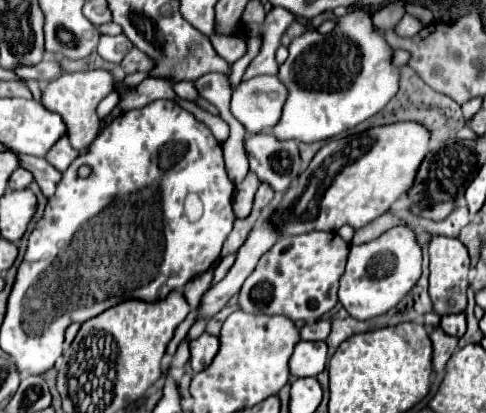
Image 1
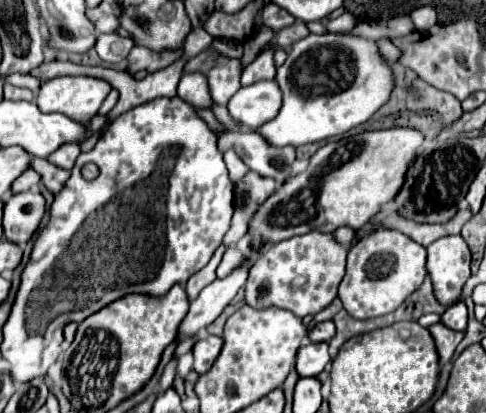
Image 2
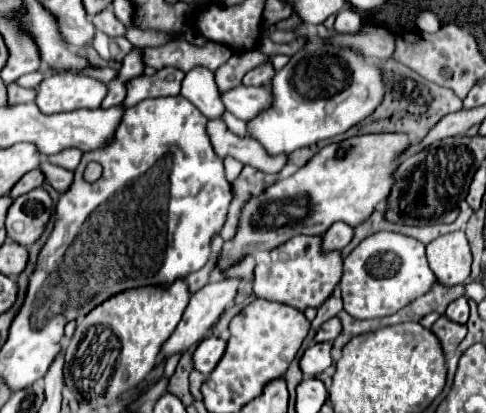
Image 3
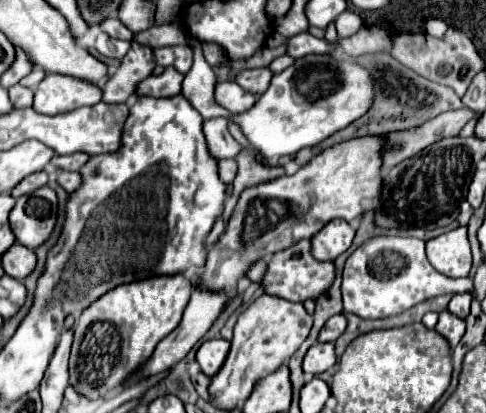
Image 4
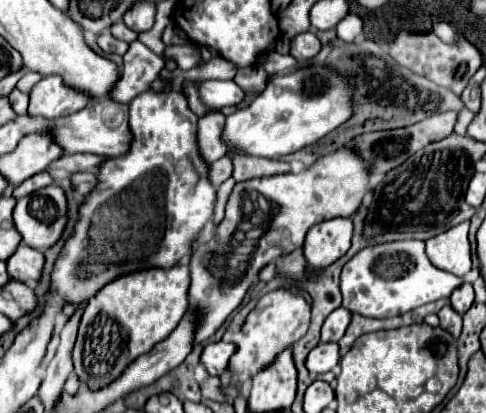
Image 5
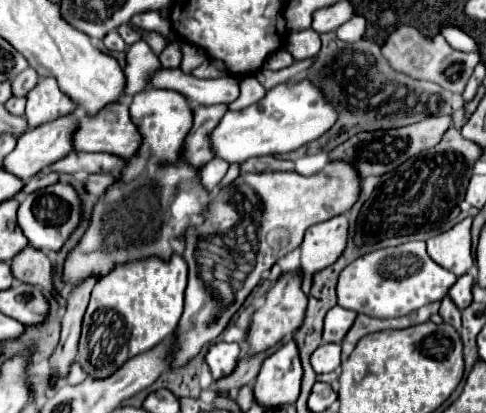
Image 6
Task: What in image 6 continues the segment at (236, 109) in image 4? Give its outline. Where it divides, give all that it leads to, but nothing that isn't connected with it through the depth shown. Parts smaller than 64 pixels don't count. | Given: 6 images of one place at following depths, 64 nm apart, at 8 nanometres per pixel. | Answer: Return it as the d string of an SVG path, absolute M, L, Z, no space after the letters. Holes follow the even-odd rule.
M158 70L152 80L152 88L168 88L184 94L192 104L212 106L212 104L230 104L240 96L238 80L234 76L228 78L212 78L200 80L180 70Z

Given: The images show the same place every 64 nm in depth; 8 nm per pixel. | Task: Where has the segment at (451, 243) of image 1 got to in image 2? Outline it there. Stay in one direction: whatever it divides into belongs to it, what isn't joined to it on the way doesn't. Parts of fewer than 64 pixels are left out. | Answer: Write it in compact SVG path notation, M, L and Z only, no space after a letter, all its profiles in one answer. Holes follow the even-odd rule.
M444 236L428 246L428 274L436 300L444 306L460 302L462 288L470 278L470 250L464 238Z

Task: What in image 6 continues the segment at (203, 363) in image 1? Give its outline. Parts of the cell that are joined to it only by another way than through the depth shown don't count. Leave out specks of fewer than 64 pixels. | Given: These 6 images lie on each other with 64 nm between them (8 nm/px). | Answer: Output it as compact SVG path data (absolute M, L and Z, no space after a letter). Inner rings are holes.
M218 342L212 344L206 352L206 364L210 366L210 372L214 376L214 380L220 380L222 376L228 376L238 362L240 356L240 346L238 344L226 344L226 342Z

